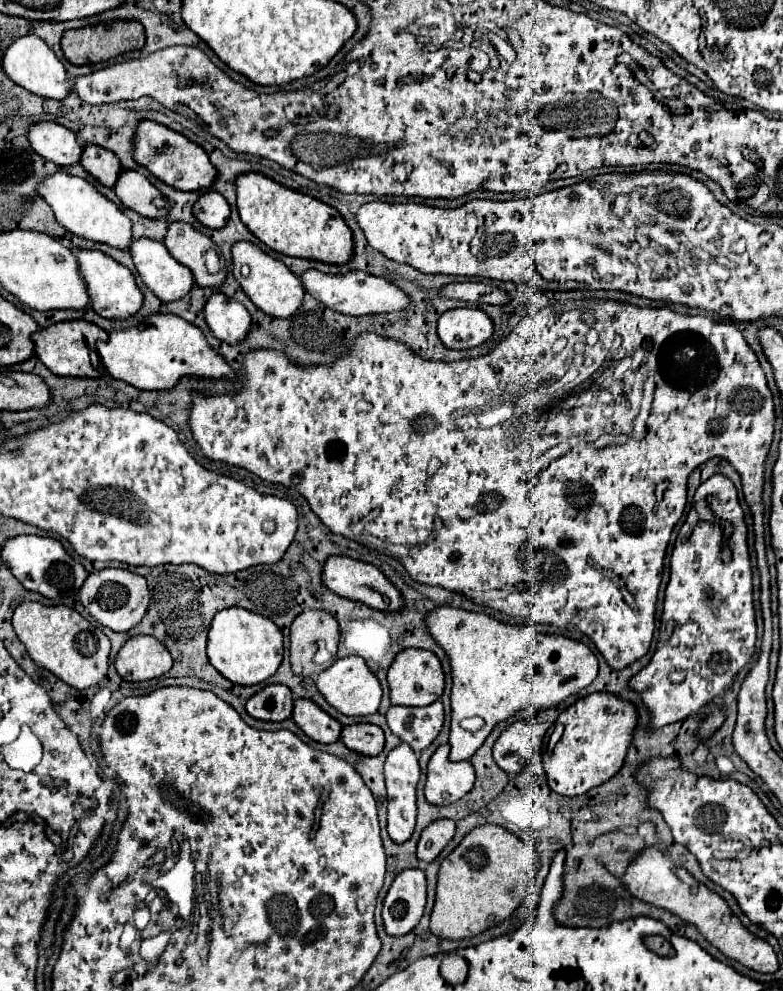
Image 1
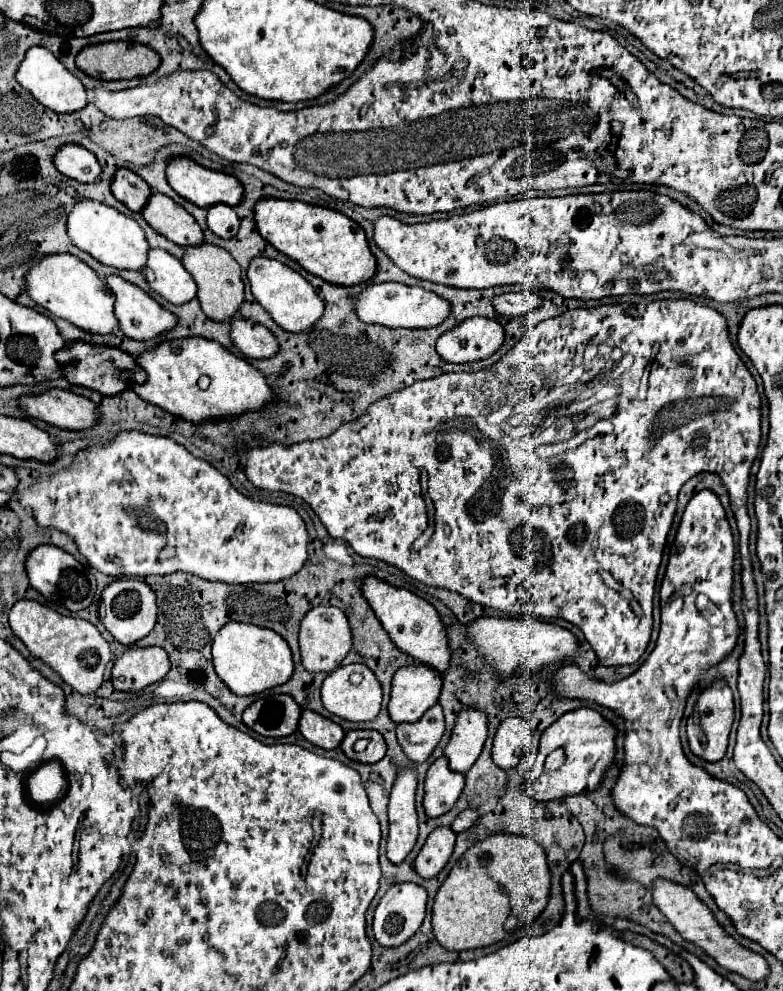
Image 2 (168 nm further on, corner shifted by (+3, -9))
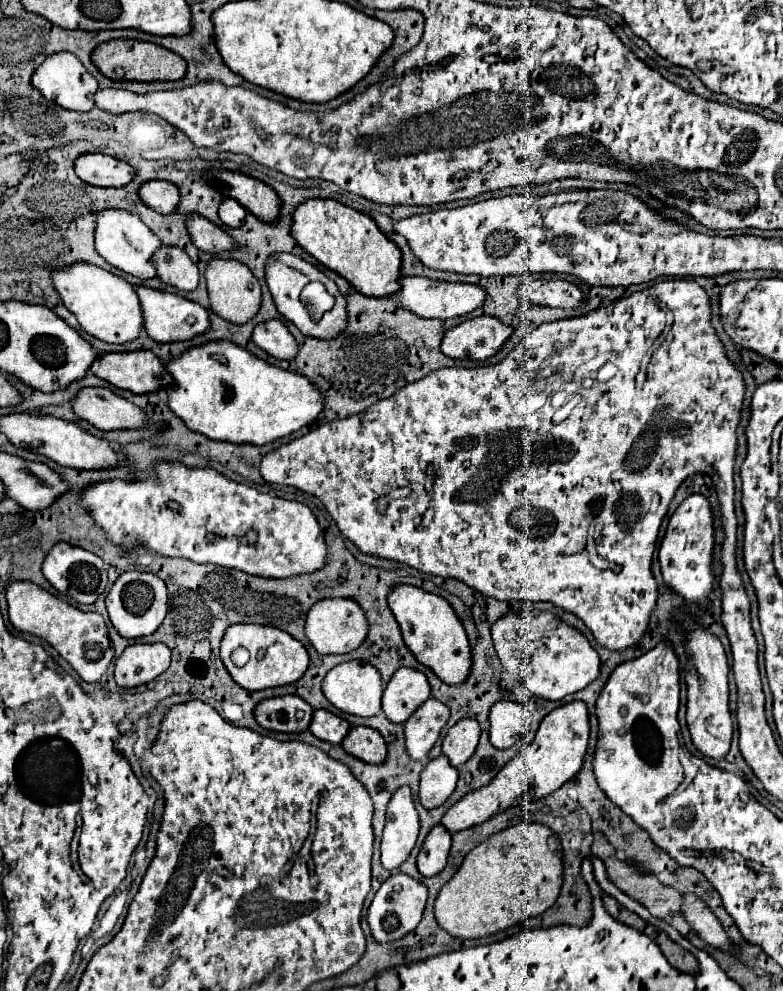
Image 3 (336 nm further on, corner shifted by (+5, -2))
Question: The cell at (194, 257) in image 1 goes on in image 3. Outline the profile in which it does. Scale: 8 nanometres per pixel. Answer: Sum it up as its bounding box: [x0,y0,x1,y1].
[206,259,262,325]

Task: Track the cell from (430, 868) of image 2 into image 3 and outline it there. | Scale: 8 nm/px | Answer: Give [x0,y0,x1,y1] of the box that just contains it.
[418,825,450,877]

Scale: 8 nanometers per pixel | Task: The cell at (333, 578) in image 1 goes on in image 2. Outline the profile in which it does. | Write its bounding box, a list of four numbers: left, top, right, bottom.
[360,576,450,674]

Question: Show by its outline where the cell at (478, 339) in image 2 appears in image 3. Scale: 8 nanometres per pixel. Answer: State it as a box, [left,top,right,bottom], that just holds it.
[442,315,512,361]

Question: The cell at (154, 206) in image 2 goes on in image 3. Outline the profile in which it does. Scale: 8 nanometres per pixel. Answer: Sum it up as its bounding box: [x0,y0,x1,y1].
[186,215,234,255]

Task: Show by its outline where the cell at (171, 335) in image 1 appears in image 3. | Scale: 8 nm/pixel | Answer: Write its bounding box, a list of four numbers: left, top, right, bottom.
[166,341,324,445]

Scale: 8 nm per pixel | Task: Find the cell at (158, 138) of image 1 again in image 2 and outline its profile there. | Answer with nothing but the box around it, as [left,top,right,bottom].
[166,156,244,208]

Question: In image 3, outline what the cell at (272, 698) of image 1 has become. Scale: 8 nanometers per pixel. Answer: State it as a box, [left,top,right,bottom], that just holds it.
[256,695,314,733]

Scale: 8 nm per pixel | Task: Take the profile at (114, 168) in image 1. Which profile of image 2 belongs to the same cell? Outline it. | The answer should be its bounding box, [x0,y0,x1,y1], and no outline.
[110,168,150,212]

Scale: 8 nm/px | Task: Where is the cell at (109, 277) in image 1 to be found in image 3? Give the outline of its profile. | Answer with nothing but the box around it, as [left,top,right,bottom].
[136,287,210,343]

